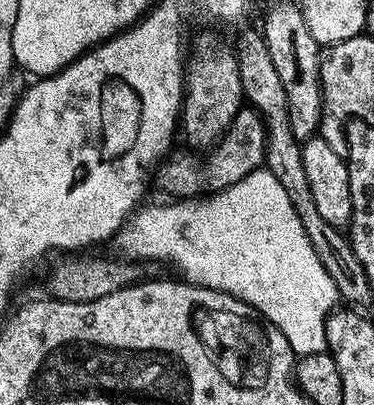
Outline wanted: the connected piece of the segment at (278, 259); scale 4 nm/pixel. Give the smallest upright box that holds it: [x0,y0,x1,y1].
[116,167,340,354]

